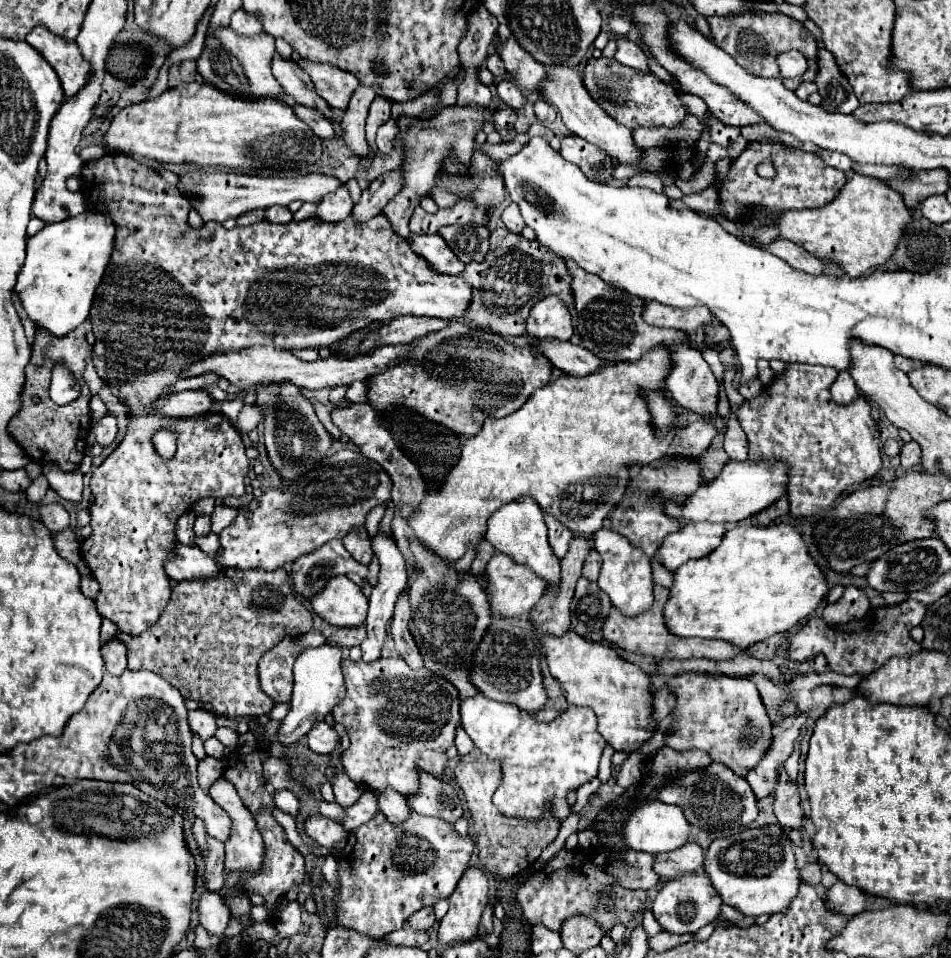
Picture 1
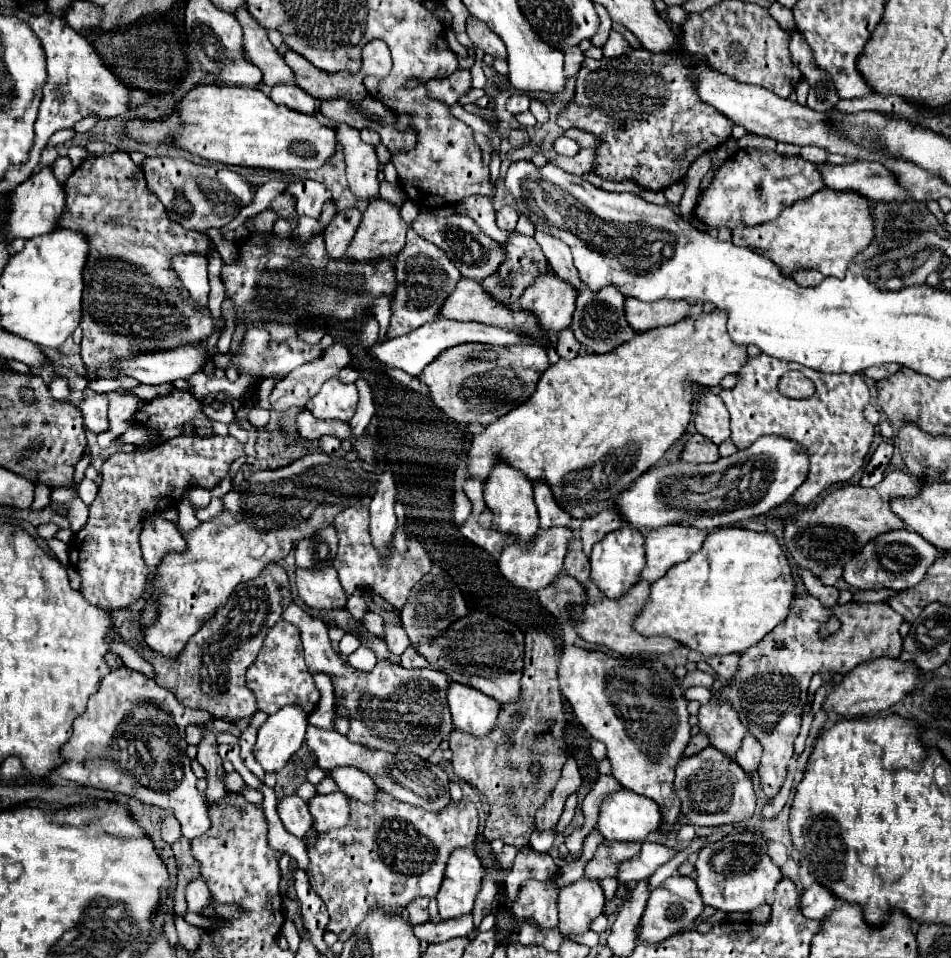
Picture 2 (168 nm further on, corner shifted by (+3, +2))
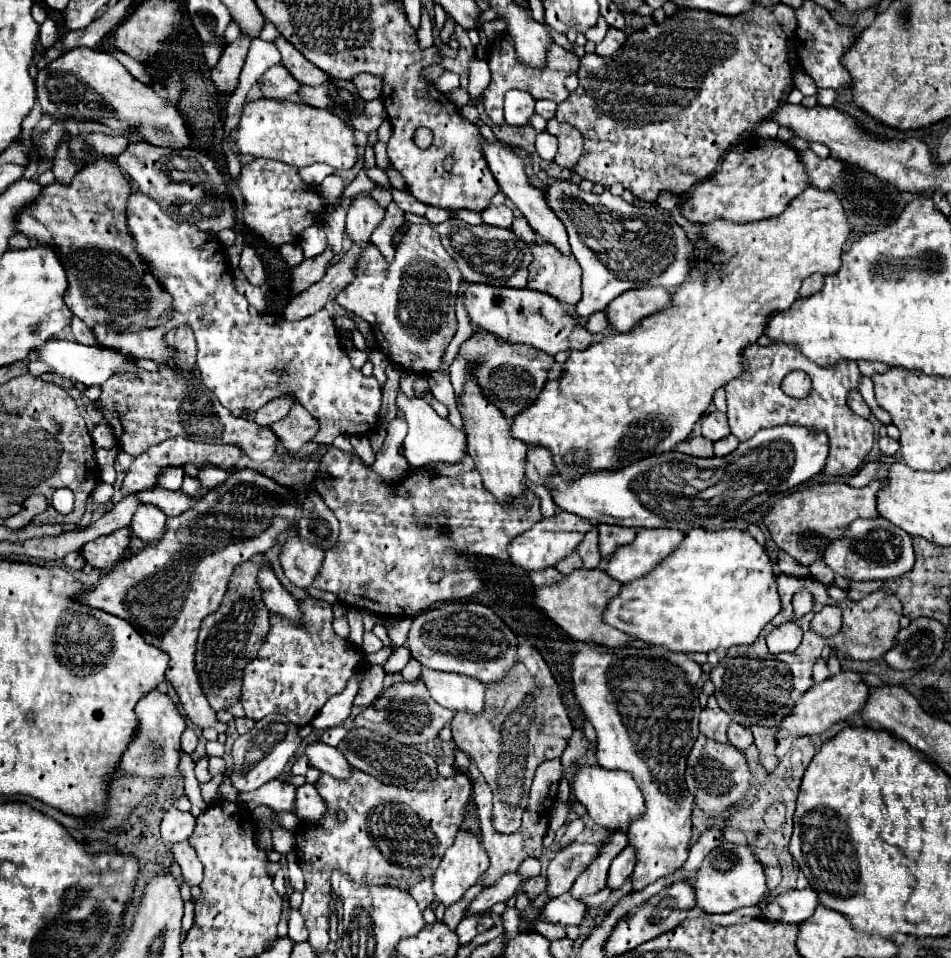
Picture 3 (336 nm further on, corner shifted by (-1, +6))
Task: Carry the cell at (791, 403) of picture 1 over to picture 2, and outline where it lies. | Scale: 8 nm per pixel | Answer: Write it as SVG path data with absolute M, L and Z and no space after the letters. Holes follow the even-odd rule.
M768 355L750 357L744 369L738 373L740 383L732 389L722 389L720 397L730 411L732 441L738 449L748 449L756 439L764 435L778 435L796 441L806 449L810 471L806 481L796 489L792 499L798 505L808 505L824 493L830 485L846 483L864 465L864 457L870 451L874 439L874 425L864 419L864 407L870 403L870 391L864 379L858 375L832 375L806 369L788 361L778 361ZM790 371L802 371L816 385L816 393L810 399L788 399L778 391L778 379Z

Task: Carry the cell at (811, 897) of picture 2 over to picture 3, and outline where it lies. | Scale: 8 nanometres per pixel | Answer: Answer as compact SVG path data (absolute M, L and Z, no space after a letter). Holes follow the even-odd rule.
M806 887L802 891L786 891L774 897L764 909L762 919L766 921L780 921L780 923L802 923L808 919L814 909L818 907L818 895L814 889Z

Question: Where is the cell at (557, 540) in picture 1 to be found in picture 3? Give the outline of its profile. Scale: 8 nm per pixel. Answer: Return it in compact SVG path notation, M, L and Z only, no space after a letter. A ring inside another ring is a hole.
M532 445L528 447L526 453L526 477L536 481L538 485L544 485L546 477L552 477L556 473L556 467L552 463L552 455L546 447L542 445Z

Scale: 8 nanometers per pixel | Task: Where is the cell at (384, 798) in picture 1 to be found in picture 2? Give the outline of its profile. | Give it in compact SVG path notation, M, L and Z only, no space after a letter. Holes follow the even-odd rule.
M338 767L332 771L334 781L338 783L340 791L344 791L348 797L354 797L362 803L374 803L374 797L378 797L380 789L370 781L370 775L362 773L356 767Z

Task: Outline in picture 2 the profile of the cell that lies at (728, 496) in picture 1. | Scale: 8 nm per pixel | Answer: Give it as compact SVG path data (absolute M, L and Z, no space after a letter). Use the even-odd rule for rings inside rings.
M762 437L756 443L752 443L744 451L736 451L730 457L720 457L714 463L704 463L704 465L690 465L684 461L674 461L672 465L654 465L648 469L638 481L624 491L620 497L614 499L614 505L618 507L620 515L634 525L636 529L656 529L664 525L694 525L698 529L712 531L716 527L730 527L734 523L740 523L750 517L758 517L768 513L772 507L782 505L796 489L798 485L806 479L808 473L808 457L804 449L788 439L782 437Z

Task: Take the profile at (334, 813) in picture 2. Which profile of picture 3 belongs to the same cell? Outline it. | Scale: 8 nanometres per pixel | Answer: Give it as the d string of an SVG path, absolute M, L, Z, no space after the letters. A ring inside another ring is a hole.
M304 783L296 789L294 799L294 815L304 821L318 821L326 813L326 803L314 789L314 785Z

